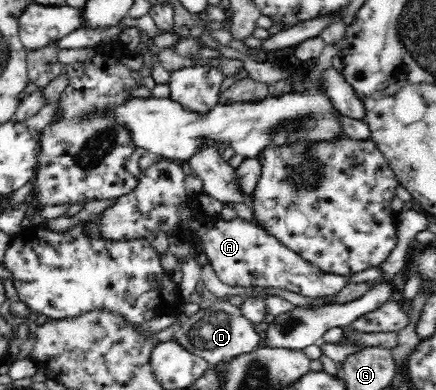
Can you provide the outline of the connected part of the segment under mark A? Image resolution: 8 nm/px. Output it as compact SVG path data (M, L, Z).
M162 159L153 163L144 170L144 174L139 178L136 189L130 195L122 195L119 200L111 207L106 209L96 219L96 229L94 234L102 236L102 238L110 238L110 240L136 239L144 238L148 231L168 231L172 229L175 233L183 236L191 245L194 240L202 241L204 250L208 254L209 264L216 277L226 283L226 285L259 285L262 287L279 287L292 293L300 293L308 297L326 297L327 295L335 296L340 293L348 283L350 283L349 275L336 275L332 273L324 273L317 267L303 261L297 253L282 245L275 237L268 235L262 228L254 225L252 222L235 218L230 221L222 220L219 216L210 216L198 211L197 204L194 202L195 197L187 196L184 192L184 179L189 172L182 162Z

